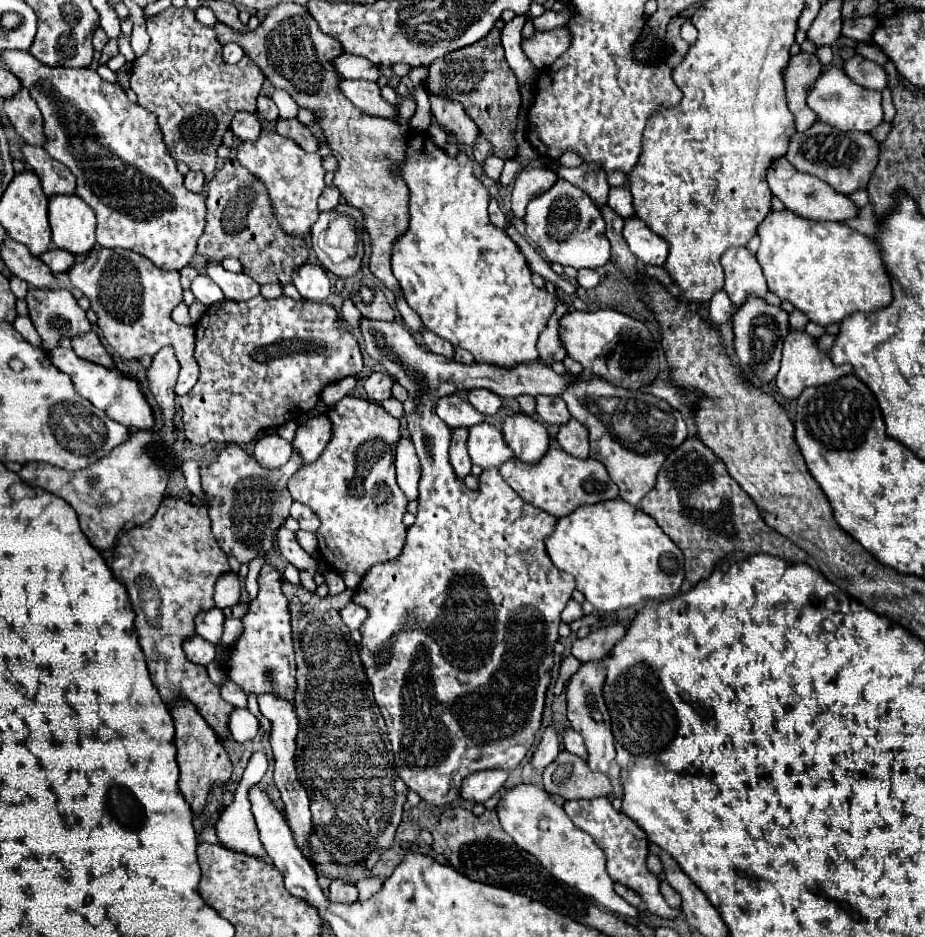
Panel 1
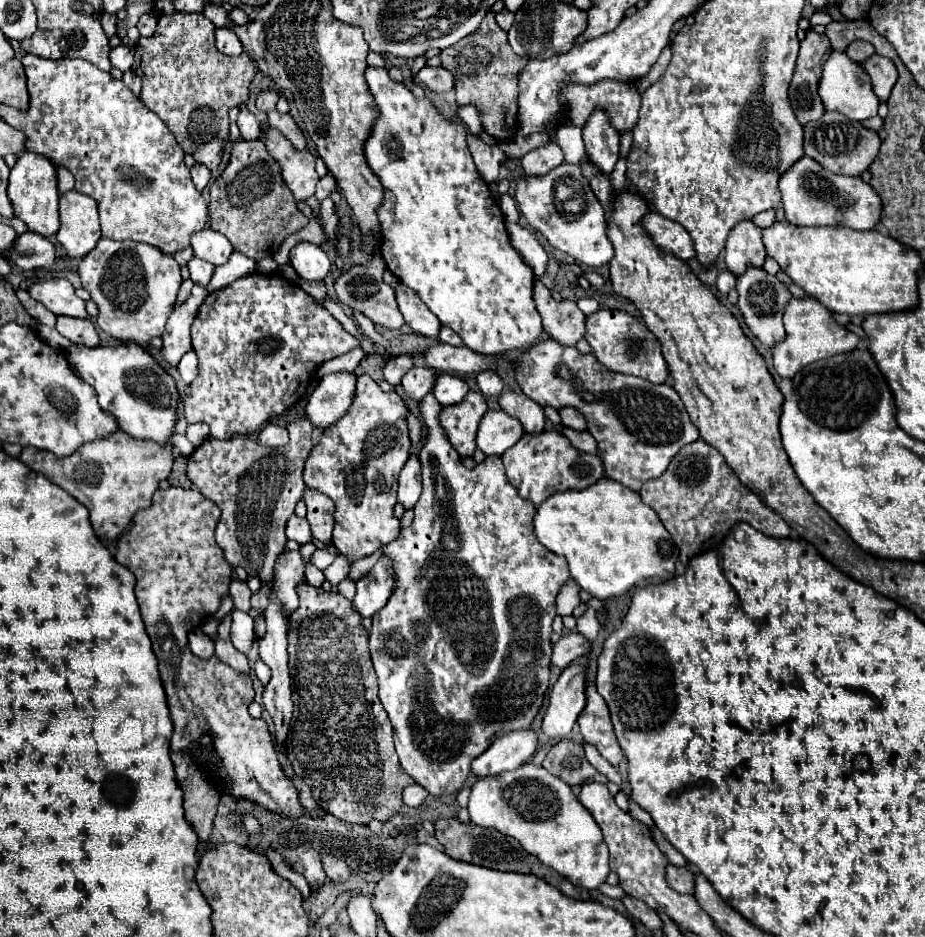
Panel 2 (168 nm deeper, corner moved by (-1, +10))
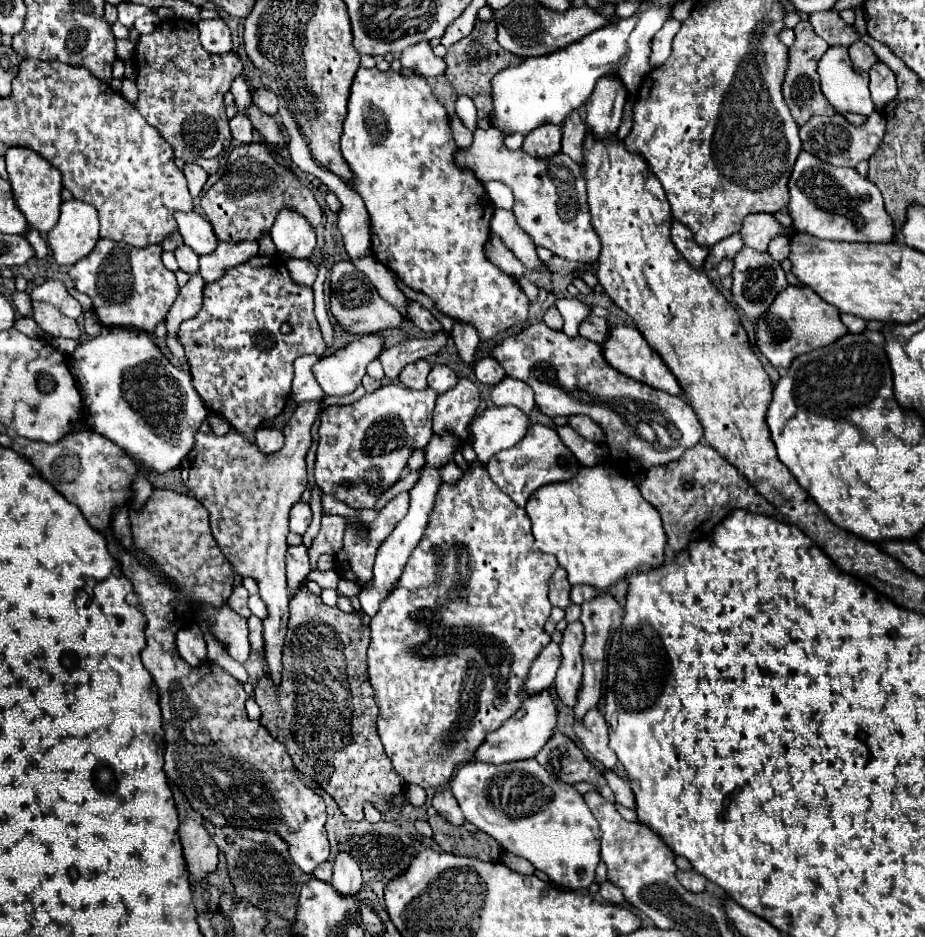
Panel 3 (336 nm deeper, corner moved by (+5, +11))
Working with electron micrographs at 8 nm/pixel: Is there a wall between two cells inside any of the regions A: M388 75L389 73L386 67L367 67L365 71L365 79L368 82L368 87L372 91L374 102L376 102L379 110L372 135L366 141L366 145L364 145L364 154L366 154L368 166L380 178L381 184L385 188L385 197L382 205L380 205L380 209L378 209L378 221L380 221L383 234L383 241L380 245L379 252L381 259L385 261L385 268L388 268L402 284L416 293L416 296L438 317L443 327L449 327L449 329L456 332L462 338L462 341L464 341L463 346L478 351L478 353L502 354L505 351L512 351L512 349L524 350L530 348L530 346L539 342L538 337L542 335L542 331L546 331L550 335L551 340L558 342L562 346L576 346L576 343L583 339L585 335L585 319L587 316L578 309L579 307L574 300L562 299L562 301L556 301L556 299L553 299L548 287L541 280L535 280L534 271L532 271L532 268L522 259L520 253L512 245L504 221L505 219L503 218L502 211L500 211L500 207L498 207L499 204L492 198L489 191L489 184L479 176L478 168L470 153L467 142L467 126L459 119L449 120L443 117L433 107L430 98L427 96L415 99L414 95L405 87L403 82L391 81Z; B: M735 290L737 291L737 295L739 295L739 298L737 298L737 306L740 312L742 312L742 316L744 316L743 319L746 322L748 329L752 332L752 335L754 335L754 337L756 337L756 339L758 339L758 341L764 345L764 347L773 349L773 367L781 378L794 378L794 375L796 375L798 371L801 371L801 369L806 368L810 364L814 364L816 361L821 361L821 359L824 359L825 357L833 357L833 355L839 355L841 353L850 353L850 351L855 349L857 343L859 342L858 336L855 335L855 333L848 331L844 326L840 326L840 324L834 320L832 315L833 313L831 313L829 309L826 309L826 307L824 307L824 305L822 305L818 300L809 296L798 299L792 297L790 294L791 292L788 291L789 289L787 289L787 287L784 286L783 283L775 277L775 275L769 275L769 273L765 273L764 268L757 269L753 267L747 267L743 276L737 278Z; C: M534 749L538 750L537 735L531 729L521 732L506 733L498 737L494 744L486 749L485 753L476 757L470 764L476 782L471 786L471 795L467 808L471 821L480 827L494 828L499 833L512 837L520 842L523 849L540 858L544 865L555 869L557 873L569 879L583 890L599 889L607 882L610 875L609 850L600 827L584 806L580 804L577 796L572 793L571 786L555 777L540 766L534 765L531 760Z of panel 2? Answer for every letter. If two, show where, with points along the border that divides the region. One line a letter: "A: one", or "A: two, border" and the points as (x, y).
A: two, border (534, 279), (532, 298), (543, 330)
B: two, border (791, 296), (782, 316), (785, 336), (772, 348)
C: two, border (531, 760), (511, 770), (500, 772), (495, 776), (477, 778)

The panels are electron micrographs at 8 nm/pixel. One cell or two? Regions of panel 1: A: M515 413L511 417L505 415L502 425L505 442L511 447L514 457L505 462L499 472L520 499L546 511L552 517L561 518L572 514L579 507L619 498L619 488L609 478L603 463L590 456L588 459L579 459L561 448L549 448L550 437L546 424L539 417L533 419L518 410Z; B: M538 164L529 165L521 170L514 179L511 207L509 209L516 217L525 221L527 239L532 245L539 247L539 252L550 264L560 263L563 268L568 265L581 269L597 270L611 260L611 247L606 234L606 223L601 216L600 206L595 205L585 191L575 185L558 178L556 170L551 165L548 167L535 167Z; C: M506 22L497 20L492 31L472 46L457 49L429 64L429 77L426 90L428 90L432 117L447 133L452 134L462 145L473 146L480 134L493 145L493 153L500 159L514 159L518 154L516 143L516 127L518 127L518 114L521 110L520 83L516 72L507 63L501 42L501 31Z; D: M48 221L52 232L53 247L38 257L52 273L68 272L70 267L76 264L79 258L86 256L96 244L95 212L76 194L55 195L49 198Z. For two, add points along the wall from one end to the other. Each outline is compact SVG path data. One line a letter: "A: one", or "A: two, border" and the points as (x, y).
A: two, border (549, 448), (532, 463), (525, 462), (514, 456)
B: two, border (559, 179), (547, 190), (537, 194), (526, 205), (525, 214), (522, 219)
C: two, border (428, 92), (455, 99), (475, 123), (480, 133)
D: two, border (53, 247), (64, 248), (77, 259)

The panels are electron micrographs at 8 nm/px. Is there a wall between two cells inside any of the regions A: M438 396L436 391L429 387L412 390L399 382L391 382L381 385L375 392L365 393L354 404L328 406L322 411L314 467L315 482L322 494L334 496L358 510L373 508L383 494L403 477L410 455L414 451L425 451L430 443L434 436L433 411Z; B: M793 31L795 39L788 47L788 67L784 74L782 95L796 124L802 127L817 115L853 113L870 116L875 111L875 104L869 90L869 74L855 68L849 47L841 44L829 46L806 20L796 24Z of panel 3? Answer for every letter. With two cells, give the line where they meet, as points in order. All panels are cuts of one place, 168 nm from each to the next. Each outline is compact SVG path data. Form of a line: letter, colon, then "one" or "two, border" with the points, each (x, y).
A: one
B: two, border (829, 46), (817, 61), (816, 70), (821, 91), (837, 112)

